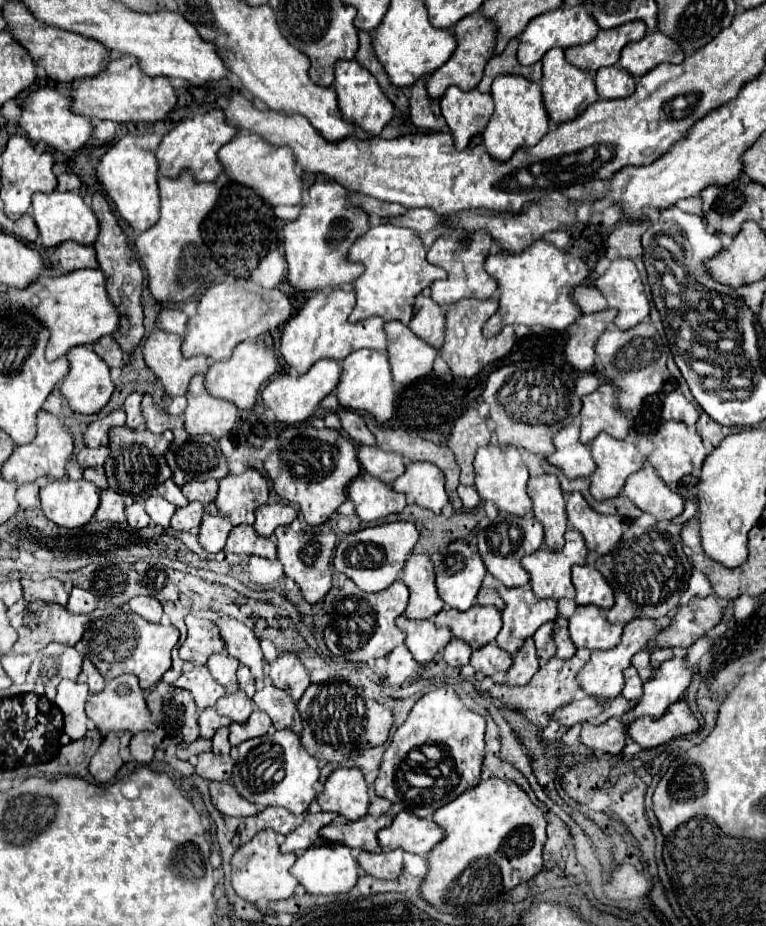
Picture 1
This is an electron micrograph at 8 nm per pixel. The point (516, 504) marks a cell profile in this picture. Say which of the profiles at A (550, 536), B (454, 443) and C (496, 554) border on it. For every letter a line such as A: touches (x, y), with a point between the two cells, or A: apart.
A: touches (529, 496)
B: touches (474, 458)
C: touches (515, 514)

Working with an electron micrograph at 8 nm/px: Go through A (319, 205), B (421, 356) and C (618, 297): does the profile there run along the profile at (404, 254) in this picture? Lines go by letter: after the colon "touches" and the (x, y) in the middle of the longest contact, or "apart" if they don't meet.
A: touches (358, 261)
B: touches (397, 320)
C: apart

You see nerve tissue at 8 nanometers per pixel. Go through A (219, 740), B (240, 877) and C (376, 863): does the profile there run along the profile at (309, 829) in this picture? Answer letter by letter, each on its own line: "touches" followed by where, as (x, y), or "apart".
A: apart
B: touches (285, 851)
C: apart

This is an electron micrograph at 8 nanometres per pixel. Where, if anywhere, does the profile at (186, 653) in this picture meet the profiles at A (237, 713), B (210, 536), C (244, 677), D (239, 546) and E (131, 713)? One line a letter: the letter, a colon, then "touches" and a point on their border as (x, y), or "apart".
A: apart
B: apart
C: apart
D: apart
E: apart

